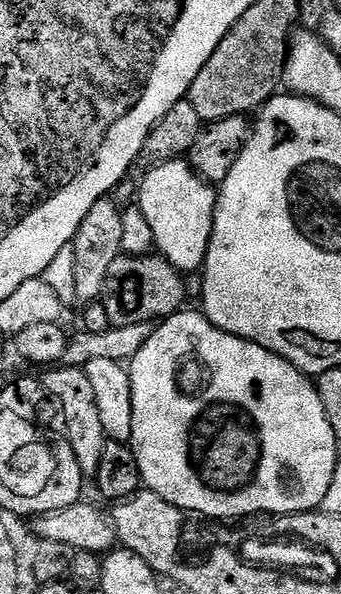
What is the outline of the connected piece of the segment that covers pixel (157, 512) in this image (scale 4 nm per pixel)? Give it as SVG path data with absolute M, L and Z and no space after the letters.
M140 489L139 493L118 503L112 510L115 511L110 511L109 517L115 528L116 539L126 549L137 552L137 556L148 562L160 576L169 570L169 542L175 542L177 536L177 548L181 548L179 542L191 542L195 538L195 524L188 525L186 529L183 527L184 511L178 510L152 490Z

